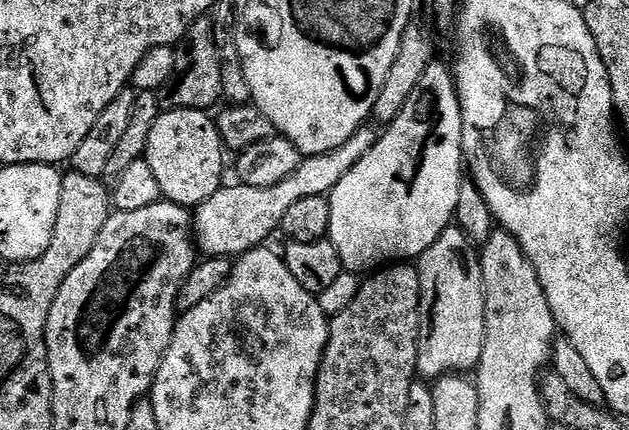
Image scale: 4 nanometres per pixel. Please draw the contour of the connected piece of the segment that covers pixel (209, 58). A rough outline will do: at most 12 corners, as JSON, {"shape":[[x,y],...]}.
{"shape":[[213,21],[174,46],[166,110],[213,111],[223,101]]}

